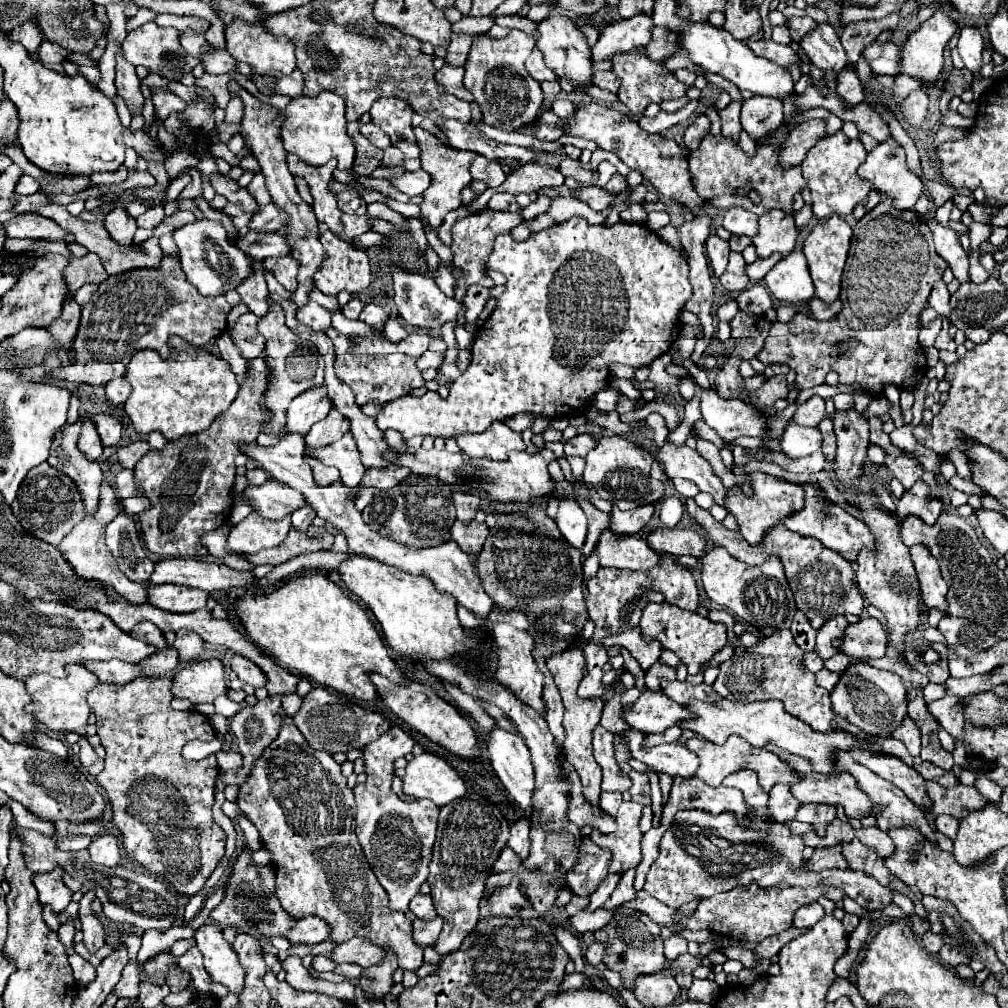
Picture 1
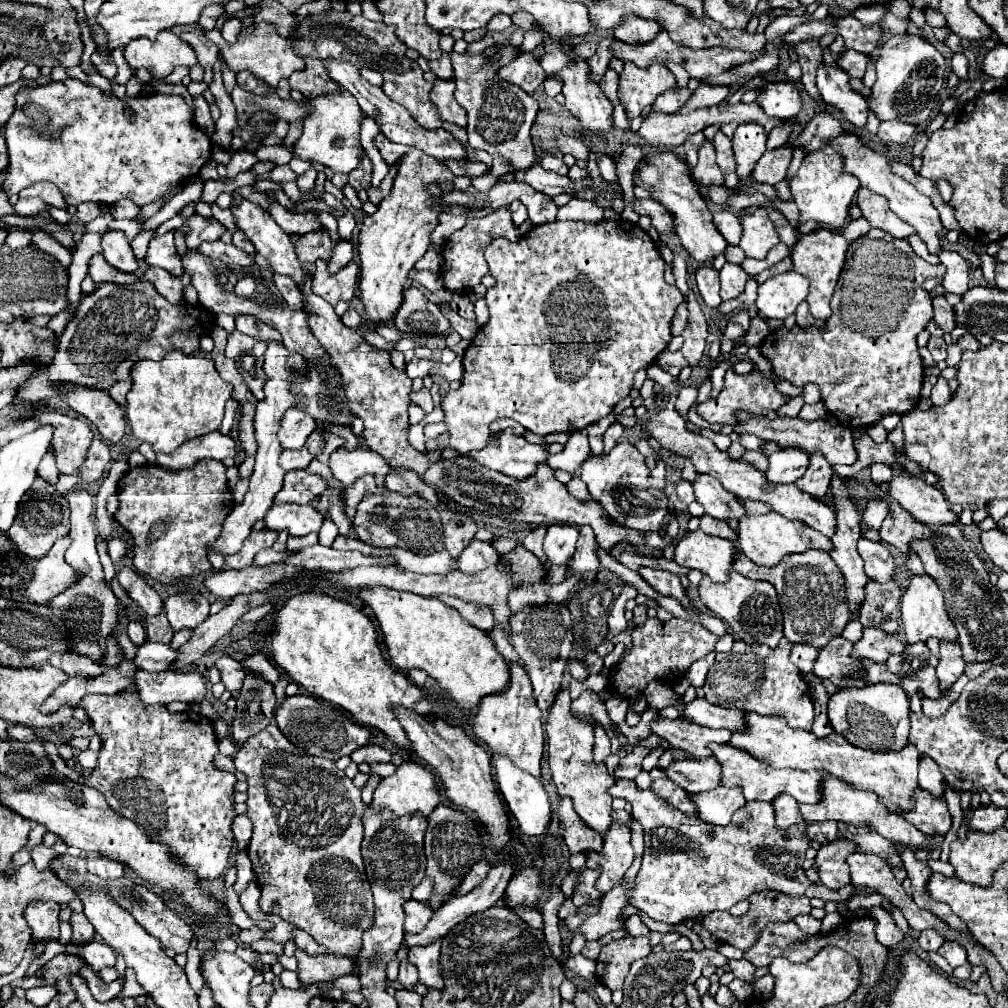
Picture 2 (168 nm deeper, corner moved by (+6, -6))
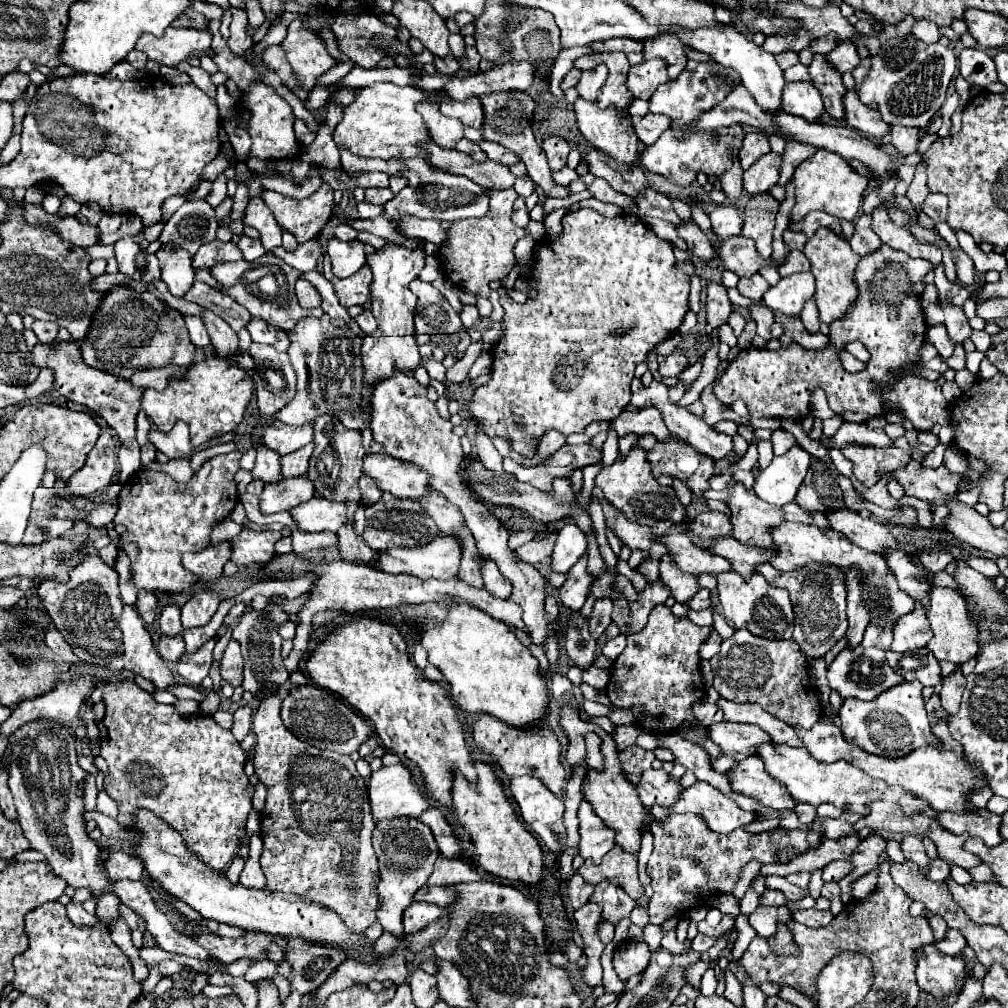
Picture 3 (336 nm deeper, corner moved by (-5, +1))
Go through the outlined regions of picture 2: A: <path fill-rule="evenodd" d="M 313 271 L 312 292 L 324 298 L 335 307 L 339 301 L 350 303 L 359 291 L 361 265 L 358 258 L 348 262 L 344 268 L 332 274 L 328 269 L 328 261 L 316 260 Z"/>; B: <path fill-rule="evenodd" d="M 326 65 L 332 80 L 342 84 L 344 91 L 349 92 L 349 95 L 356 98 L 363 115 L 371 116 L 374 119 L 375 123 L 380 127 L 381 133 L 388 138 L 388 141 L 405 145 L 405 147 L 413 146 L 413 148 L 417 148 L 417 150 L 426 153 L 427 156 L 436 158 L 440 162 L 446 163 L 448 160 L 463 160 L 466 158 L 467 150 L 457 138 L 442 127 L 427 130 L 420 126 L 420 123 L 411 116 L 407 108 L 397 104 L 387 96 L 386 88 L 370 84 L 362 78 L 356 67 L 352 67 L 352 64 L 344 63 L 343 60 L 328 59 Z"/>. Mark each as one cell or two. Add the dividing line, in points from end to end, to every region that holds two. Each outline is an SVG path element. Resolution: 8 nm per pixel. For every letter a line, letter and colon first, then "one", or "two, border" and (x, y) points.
A: one
B: one

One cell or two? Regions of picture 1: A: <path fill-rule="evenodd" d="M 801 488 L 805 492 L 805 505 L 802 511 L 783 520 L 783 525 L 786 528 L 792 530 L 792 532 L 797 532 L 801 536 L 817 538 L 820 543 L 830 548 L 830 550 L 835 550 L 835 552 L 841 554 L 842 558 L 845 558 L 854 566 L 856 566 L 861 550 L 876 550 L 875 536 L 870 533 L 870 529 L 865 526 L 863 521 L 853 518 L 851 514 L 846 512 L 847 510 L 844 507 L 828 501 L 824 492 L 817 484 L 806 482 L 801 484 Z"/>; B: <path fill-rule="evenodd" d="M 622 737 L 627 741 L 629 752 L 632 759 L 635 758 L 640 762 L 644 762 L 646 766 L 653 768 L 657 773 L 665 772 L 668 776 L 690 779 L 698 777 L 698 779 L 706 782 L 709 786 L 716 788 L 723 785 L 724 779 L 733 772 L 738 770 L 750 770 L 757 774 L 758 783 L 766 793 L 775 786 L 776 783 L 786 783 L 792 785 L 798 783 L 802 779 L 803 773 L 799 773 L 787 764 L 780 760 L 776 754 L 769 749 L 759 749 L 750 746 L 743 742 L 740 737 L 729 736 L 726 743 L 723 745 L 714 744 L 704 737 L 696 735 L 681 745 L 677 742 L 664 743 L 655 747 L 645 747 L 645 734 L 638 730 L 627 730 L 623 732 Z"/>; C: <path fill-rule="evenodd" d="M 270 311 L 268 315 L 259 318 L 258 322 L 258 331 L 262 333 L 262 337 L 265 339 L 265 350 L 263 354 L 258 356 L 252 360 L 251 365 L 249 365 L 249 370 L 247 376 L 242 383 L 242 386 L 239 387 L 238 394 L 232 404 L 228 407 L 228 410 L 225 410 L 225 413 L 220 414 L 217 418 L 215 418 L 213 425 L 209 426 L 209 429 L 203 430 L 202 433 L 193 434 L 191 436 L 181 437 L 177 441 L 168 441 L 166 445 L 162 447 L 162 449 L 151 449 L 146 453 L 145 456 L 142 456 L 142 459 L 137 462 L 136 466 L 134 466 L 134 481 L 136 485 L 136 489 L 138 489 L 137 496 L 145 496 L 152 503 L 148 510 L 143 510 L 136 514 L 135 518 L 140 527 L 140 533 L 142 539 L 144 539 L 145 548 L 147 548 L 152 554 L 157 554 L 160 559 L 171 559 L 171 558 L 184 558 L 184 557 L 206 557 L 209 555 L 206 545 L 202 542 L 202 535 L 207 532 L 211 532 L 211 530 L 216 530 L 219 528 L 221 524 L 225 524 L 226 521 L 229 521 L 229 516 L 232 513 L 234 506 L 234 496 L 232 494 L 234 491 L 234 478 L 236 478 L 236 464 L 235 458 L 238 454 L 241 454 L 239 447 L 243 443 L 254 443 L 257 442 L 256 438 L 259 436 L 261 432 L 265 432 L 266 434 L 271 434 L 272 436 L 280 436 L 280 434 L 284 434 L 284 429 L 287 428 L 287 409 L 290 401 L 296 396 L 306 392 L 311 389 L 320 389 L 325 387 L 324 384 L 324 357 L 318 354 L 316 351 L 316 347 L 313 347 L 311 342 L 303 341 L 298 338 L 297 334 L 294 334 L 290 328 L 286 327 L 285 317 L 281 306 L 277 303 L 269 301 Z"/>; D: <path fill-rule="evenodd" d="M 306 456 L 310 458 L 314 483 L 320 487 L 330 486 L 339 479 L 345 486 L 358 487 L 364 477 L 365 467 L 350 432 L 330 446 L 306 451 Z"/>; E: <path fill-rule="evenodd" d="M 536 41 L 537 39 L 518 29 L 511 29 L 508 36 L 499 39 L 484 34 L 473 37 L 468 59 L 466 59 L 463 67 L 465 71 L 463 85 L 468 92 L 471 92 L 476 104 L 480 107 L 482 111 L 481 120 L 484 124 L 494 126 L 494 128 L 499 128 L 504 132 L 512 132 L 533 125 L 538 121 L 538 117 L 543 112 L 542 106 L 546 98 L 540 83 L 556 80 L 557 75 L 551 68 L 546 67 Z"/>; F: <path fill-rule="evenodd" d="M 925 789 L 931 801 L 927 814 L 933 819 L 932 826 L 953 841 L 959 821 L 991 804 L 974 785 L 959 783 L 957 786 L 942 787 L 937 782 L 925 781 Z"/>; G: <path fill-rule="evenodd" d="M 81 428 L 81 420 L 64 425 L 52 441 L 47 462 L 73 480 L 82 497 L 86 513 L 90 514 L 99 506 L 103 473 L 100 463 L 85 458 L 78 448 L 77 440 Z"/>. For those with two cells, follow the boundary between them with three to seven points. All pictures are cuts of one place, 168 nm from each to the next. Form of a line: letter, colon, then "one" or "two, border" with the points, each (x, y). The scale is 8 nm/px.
A: one
B: two, border (685, 745), (697, 755), (698, 766), (694, 774), (695, 776)
C: two, border (263, 352), (268, 377), (262, 404), (269, 415), (263, 422), (262, 431)
D: two, border (310, 459), (316, 459), (332, 466), (338, 471), (341, 478)
E: two, border (536, 46), (525, 59), (524, 67), (539, 83)
F: two, border (933, 819), (939, 814), (949, 814), (958, 821)
G: one

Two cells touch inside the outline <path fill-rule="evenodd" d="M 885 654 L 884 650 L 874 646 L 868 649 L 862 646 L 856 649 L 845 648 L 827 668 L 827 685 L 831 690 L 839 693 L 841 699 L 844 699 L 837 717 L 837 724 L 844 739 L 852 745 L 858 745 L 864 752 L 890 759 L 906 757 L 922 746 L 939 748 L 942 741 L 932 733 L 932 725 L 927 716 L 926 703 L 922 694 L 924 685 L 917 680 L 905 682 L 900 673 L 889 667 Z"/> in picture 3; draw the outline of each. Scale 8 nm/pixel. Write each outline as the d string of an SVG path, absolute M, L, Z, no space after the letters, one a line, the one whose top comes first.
M858 646L856 649L843 649L827 668L827 685L831 690L839 693L841 699L850 700L850 698L854 698L862 701L874 701L880 693L905 682L900 673L889 667L885 660L885 654L884 650L882 651L874 646L868 649L862 646Z
M914 680L893 686L880 693L874 701L850 698L839 709L837 724L847 742L858 745L871 755L897 759L906 757L922 746L939 748L942 741L932 733L932 725L923 699L924 685Z

